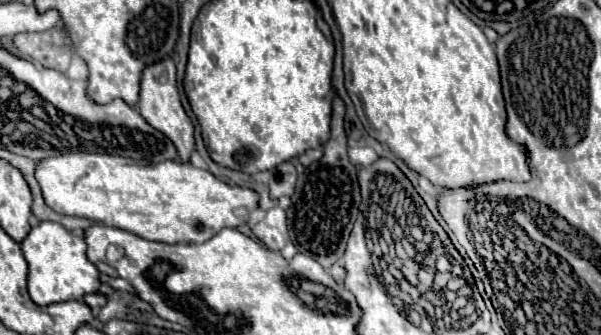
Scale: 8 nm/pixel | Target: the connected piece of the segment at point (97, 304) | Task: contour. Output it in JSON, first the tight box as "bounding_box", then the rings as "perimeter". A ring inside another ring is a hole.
{"bounding_box":[81,293,107,313],"perimeter":[[[101,293],[87,295],[87,297],[85,297],[85,299],[81,299],[81,301],[85,301],[85,303],[93,309],[93,313],[97,313],[101,307],[105,307],[105,305],[107,305],[107,297],[105,297],[105,295],[101,295]]]}

